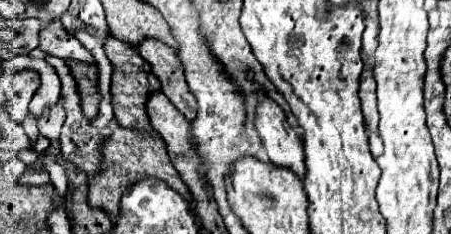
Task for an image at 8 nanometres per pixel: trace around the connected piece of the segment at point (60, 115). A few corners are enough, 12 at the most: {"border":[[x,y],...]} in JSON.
{"border":[[61,105],[37,122],[39,132],[49,139],[59,136],[66,113]]}

